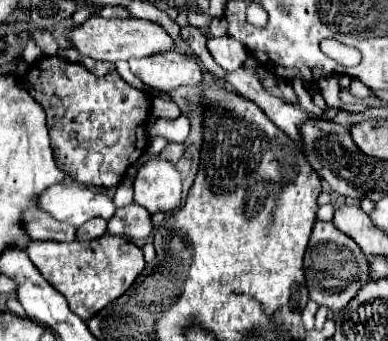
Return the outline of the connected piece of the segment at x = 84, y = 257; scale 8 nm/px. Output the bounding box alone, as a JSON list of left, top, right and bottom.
[26,234,144,322]

